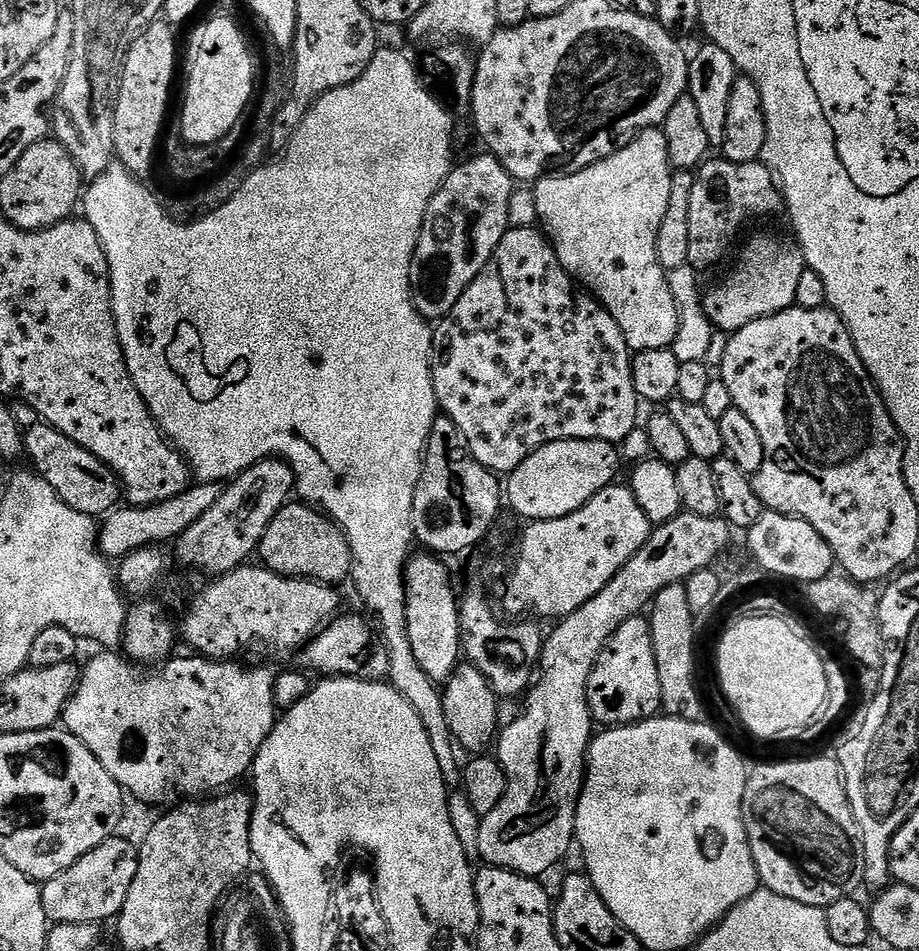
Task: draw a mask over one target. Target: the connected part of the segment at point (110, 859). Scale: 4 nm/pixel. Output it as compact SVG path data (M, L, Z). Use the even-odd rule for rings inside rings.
M123 834L110 837L102 846L94 846L94 850L82 854L70 870L62 870L62 874L54 874L54 878L43 881L40 892L46 918L52 924L90 922L103 925L104 920L115 921L122 906L126 906L126 894L130 894L134 874L138 874L139 857L139 847Z

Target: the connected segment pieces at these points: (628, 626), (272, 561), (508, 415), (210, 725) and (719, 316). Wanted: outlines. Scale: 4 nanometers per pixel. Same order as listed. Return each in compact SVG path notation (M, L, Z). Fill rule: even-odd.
M643 615L622 622L622 626L618 626L610 642L606 642L588 679L586 698L593 721L597 725L609 728L619 728L621 724L637 724L639 720L651 720L661 711L662 682L658 682L658 662L654 662L654 642L650 638L650 626Z
M289 502L282 510L278 510L278 514L274 514L274 522L266 526L266 534L260 540L258 556L264 559L261 560L263 567L280 576L316 580L329 586L339 585L339 580L347 581L352 574L352 551L346 542L344 531L323 512L303 502Z
M509 227L502 242L498 242L498 250L494 250L490 262L486 262L478 278L470 282L462 298L454 302L454 310L450 310L450 314L446 314L443 320L435 325L432 334L432 381L436 406L443 415L450 418L450 422L454 422L454 426L458 426L470 454L479 464L497 474L510 474L515 468L522 466L522 462L526 462L530 454L534 454L550 442L601 440L607 444L619 445L620 440L626 439L635 430L636 419L639 418L642 407L640 395L634 390L632 357L633 353L622 330L618 330L618 322L614 322L614 318L600 305L595 296L578 287L572 275L562 266L562 262L558 262L558 254L552 249L543 231L539 227Z
M100 650L97 651L97 656L93 658L92 661L87 665L86 663L83 665L80 681L78 682L78 686L74 690L74 694L68 699L67 706L64 707L64 715L62 717L63 727L70 734L74 734L74 738L78 738L78 742L82 742L86 746L86 750L90 750L90 754L94 754L94 758L98 758L98 762L102 762L102 766L106 766L106 774L110 774L110 778L114 778L114 782L120 788L124 789L125 793L129 797L132 796L136 800L141 800L144 804L164 804L167 805L169 803L168 800L168 792L176 792L180 791L184 798L200 798L205 794L216 794L221 790L231 789L233 786L239 785L236 784L240 779L247 777L252 770L252 761L256 759L256 755L258 754L258 750L262 746L262 742L266 742L266 738L271 734L272 727L276 724L278 719L278 709L276 703L274 702L274 682L276 681L277 673L275 671L271 672L268 668L243 668L242 665L236 664L240 662L233 662L231 659L225 658L223 660L210 660L199 654L187 654L188 656L180 656L177 655L175 658L169 658L159 666L153 667L151 670L145 670L143 667L137 666L133 661L129 660L127 656L121 654L116 650Z
M756 236L744 248L736 269L721 284L703 293L704 313L710 318L713 329L731 334L750 326L758 318L778 314L793 307L798 294L798 281L805 270L804 255L795 242L787 244L776 236Z

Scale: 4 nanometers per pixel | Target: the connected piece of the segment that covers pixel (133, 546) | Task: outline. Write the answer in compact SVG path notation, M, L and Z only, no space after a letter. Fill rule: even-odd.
M196 482L186 489L185 492L178 494L174 498L170 498L166 502L158 502L157 504L151 504L145 508L135 506L117 507L103 517L102 527L98 532L100 553L109 561L116 562L123 557L129 556L131 552L137 552L139 548L164 546L167 540L169 540L169 542L179 540L186 530L190 530L190 526L194 526L194 522L198 522L198 518L202 518L202 514L206 514L206 510L210 510L210 506L214 506L214 502L218 502L221 491L222 488L220 484Z

